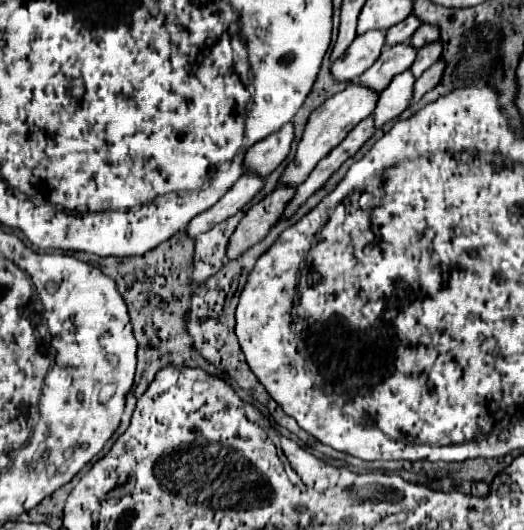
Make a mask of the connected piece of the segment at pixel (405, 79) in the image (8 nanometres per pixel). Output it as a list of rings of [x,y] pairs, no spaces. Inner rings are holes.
[[[407,70],[397,74],[391,84],[379,94],[375,110],[373,110],[373,122],[377,124],[375,128],[381,128],[385,122],[397,118],[409,104],[409,92],[413,92],[415,78]]]

